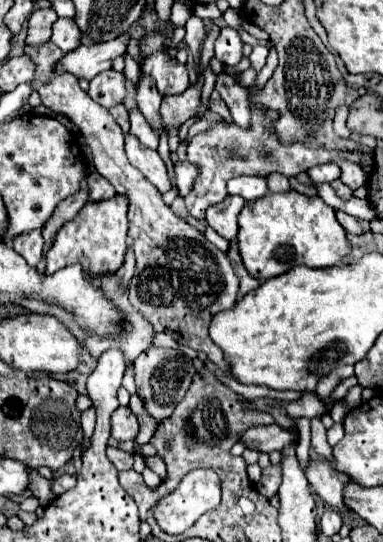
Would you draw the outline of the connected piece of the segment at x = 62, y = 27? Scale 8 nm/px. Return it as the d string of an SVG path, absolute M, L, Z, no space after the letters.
M57 18L57 22L53 24L53 36L51 42L57 44L63 52L75 50L77 46L81 46L81 30L75 24L73 18Z

